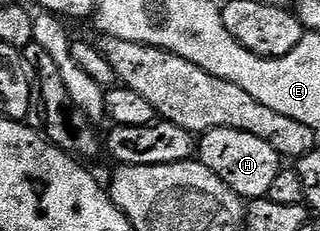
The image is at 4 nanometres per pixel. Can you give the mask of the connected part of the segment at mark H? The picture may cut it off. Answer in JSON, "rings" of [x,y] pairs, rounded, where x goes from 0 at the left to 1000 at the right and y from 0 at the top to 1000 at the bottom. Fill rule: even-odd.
{"rings":[[[709,550],[666,554],[619,589],[616,688],[678,749],[678,766],[691,766],[691,784],[703,784],[703,801],[716,801],[716,818],[728,818],[728,835],[741,835],[763,870],[831,861],[853,779],[878,736],[875,671],[841,610],[822,610],[753,558]]]}

